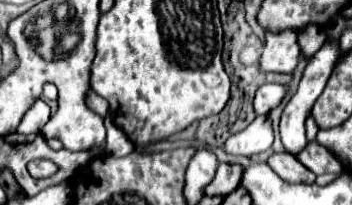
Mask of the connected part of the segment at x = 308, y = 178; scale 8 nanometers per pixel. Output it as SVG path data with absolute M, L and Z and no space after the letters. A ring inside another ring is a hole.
M273 153L267 159L267 165L287 183L313 183L315 175L309 173L293 155L289 153Z

